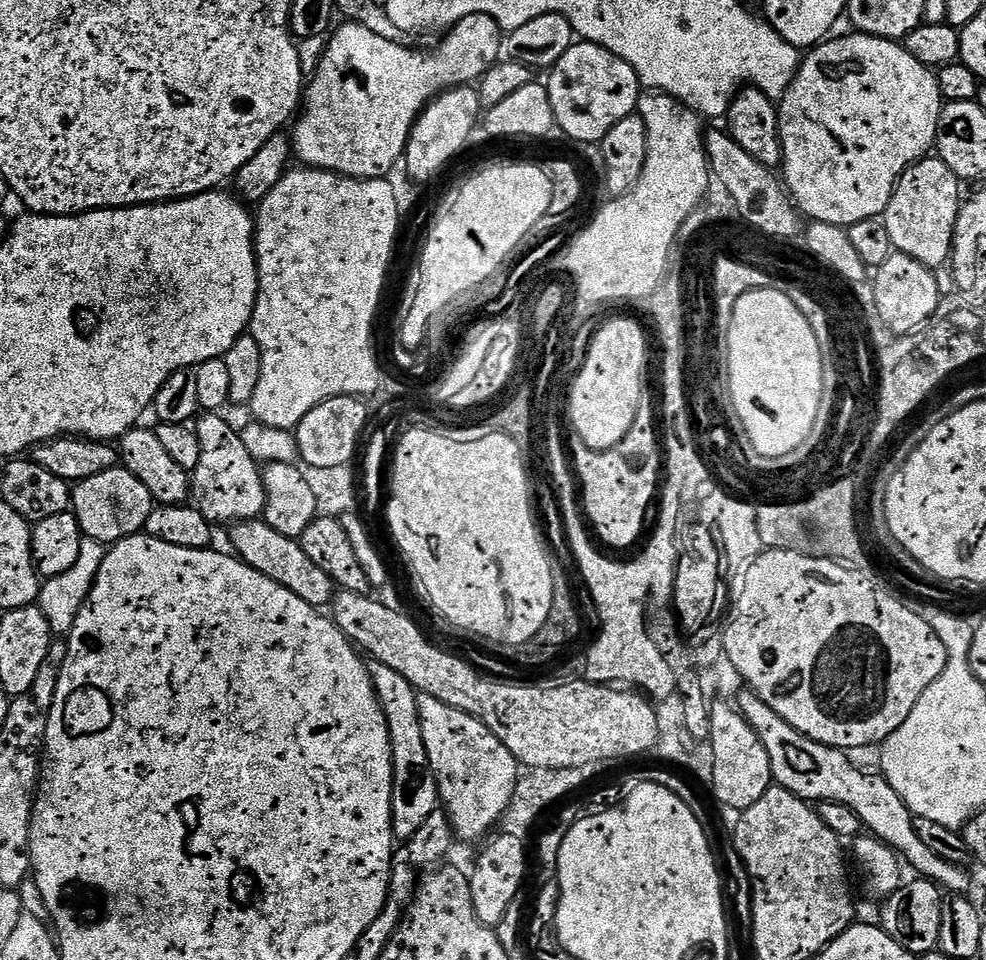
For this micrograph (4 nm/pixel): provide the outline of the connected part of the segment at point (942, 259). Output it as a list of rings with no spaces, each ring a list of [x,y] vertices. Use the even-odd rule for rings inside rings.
[[[925,158],[908,167],[900,175],[882,217],[893,249],[922,262],[927,268],[945,267],[952,258],[956,219],[962,207],[960,188],[962,182],[954,170],[938,158]]]

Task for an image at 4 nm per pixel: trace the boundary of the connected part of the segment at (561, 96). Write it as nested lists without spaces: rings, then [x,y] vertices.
[[[574,42],[570,50],[558,58],[547,76],[546,87],[556,128],[580,144],[599,145],[606,134],[610,134],[610,130],[622,122],[622,118],[637,111],[642,95],[642,85],[636,71],[622,58],[610,54],[610,50],[597,44]]]

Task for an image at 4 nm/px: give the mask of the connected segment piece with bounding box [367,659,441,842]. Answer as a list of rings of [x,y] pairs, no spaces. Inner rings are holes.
[[[369,659],[368,673],[374,682],[374,690],[380,699],[382,710],[386,714],[386,726],[390,726],[390,746],[392,747],[392,765],[394,766],[394,786],[392,787],[392,835],[403,842],[414,838],[426,818],[441,807],[439,783],[427,758],[426,745],[422,738],[422,722],[418,714],[418,693],[416,687],[398,670],[390,670],[382,662]]]

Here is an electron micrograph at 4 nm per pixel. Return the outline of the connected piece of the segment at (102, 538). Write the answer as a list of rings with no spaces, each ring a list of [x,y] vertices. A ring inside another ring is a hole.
[[[121,466],[94,474],[94,478],[75,481],[70,511],[78,518],[78,526],[87,539],[111,546],[128,536],[143,533],[144,523],[146,518],[150,518],[153,507],[150,490],[146,490],[146,486],[142,486],[134,474]]]

